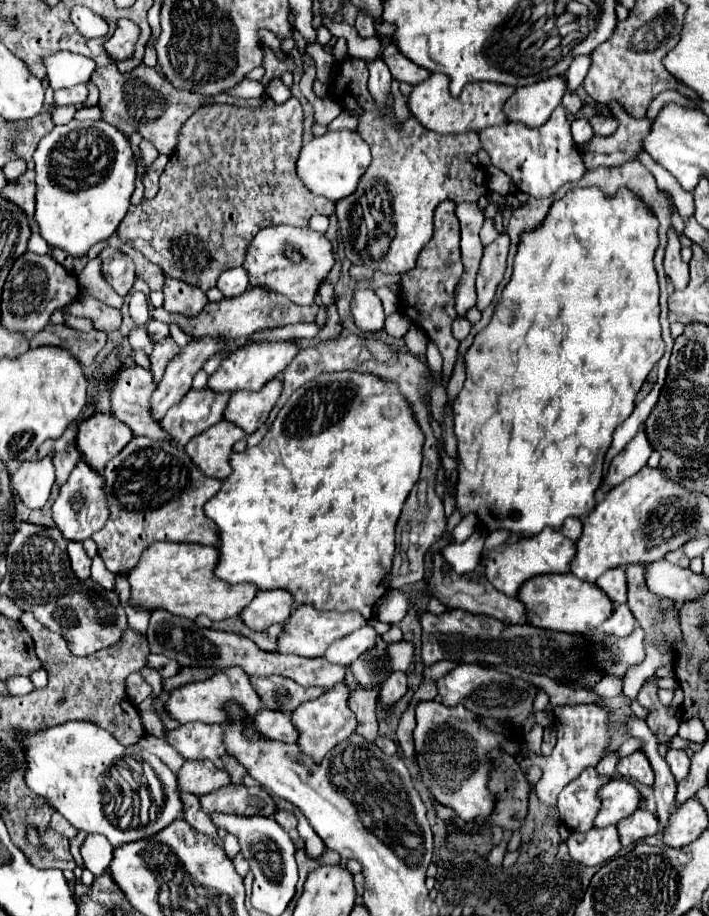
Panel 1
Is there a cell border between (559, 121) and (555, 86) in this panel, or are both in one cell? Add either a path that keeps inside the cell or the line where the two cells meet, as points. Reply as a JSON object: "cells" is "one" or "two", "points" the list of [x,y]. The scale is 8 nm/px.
{"cells":"two","points":[[508,122],[518,122],[519,124],[527,125],[529,128],[538,128],[540,125],[546,124],[554,109],[557,109],[562,104]]}

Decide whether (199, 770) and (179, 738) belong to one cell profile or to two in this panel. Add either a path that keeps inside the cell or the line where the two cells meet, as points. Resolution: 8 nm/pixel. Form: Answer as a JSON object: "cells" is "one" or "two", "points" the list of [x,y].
{"cells":"two","points":[[187,761],[210,760],[212,761],[212,763],[214,763],[214,765],[217,765],[220,769],[225,769],[228,773],[230,773],[231,783]]}

